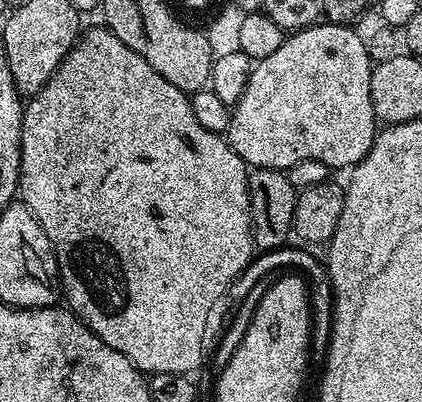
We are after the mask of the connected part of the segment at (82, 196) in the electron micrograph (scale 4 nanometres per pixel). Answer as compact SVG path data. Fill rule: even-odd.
M98 25L80 33L79 41L65 56L57 72L53 72L53 76L36 94L30 95L23 107L17 194L29 208L29 212L33 212L41 228L45 228L45 236L49 236L53 244L53 252L59 265L61 294L65 302L67 298L66 305L71 313L76 314L101 340L105 340L109 348L121 352L121 356L130 360L144 375L161 372L190 375L191 370L197 369L202 362L206 363L214 351L228 313L227 293L251 262L253 239L251 201L247 187L249 167L241 160L241 156L237 156L237 152L233 152L224 135L209 132L209 128L201 128L197 116L193 116L191 99L184 91L169 84L165 76L153 72L149 63L137 56L137 52L133 52L129 44L121 44L121 40L117 40L117 36L113 36L106 25Z

